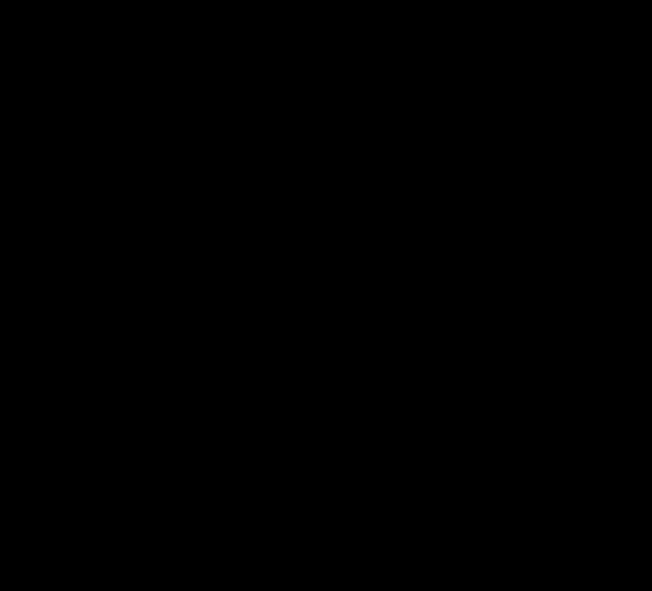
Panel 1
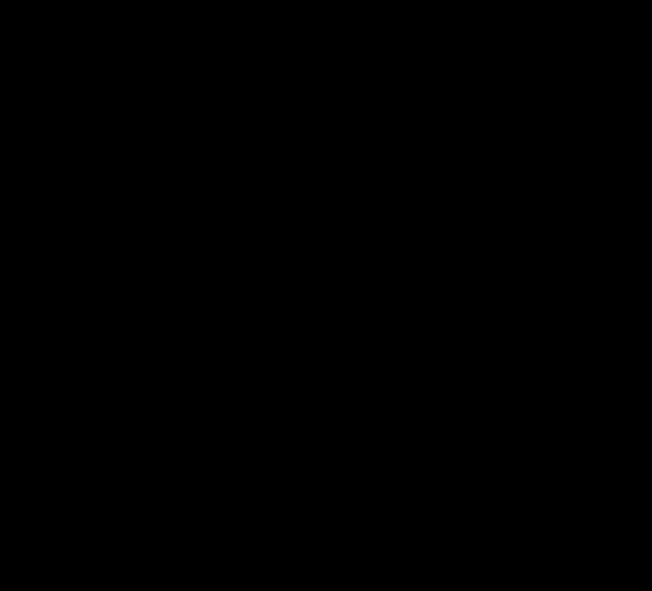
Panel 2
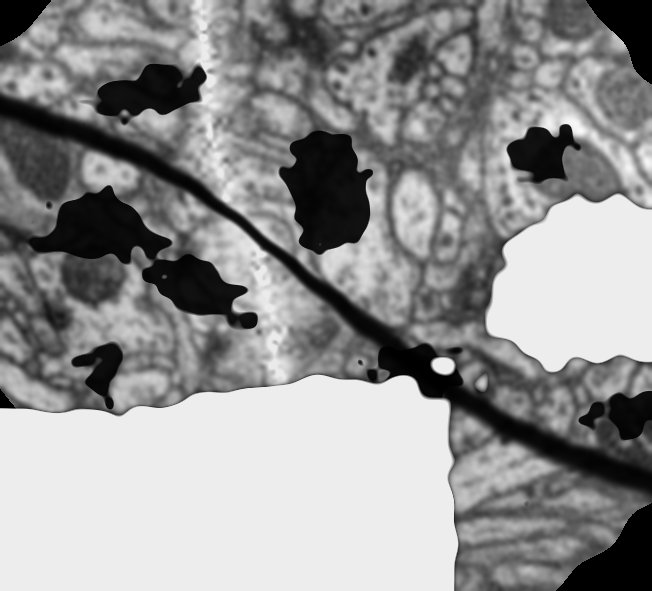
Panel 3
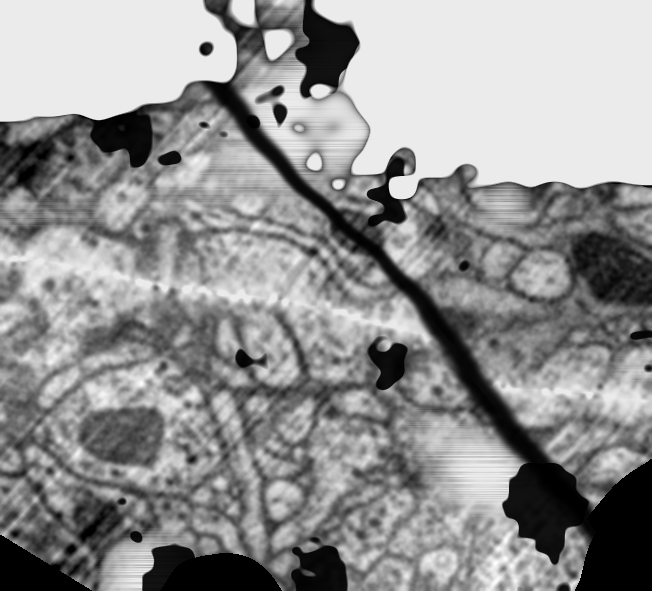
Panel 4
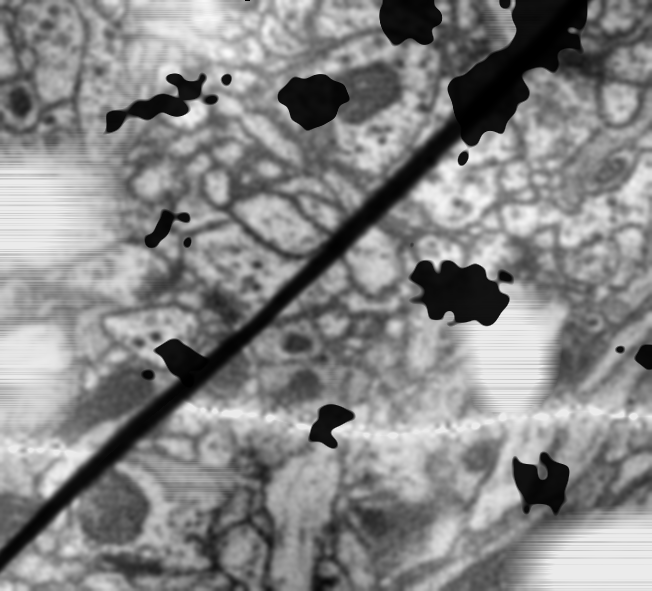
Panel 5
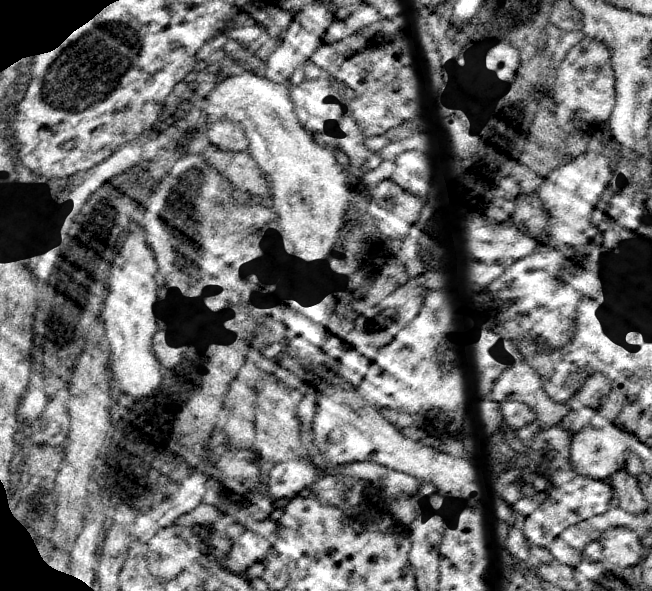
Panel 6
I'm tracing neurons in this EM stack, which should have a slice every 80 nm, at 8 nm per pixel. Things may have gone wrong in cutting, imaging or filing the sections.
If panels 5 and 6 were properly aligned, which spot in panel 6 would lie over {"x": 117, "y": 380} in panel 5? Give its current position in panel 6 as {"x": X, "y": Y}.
{"x": 478, "y": 204}

